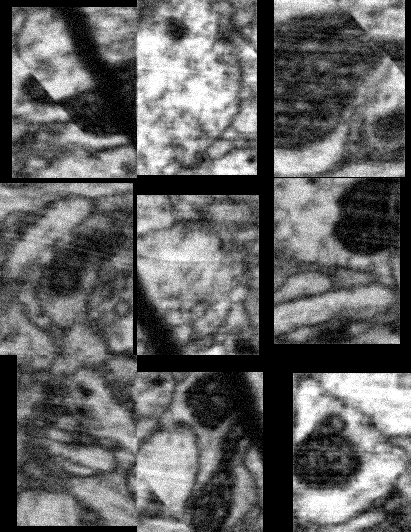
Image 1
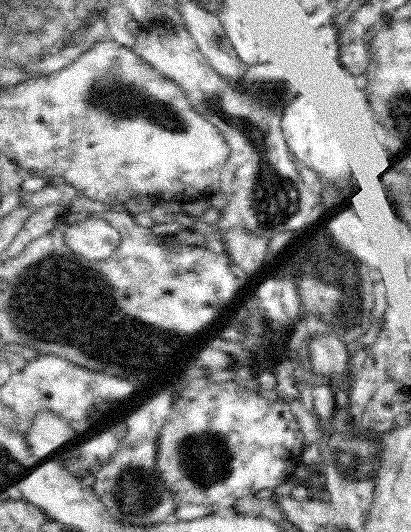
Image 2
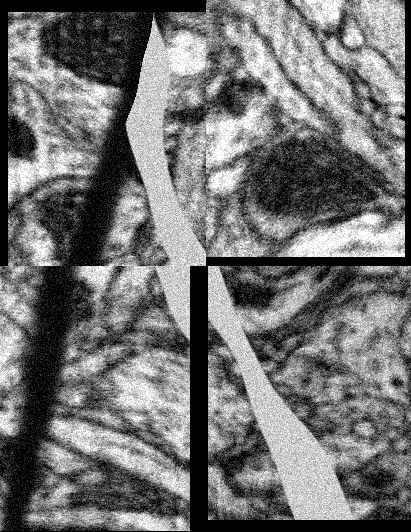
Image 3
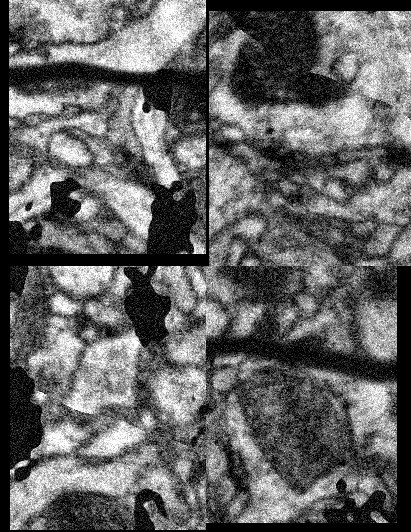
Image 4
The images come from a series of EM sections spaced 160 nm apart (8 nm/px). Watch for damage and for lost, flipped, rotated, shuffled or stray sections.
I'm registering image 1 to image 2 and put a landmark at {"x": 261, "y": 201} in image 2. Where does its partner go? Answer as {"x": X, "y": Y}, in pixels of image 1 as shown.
{"x": 225, "y": 522}

